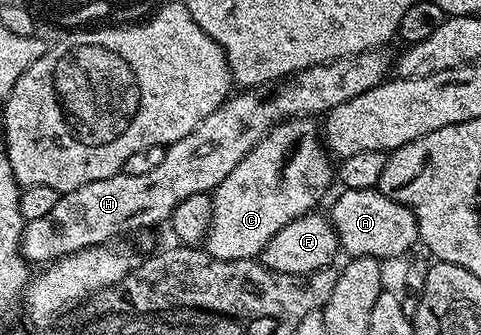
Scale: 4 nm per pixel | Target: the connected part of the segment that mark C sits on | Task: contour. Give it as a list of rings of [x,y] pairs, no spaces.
[[[307,116],[282,120],[273,125],[231,174],[213,189],[213,217],[203,241],[204,250],[217,261],[260,257],[267,242],[271,242],[287,222],[310,215],[316,209],[313,207],[324,198],[329,183],[334,180],[335,164],[319,135],[318,121]]]

